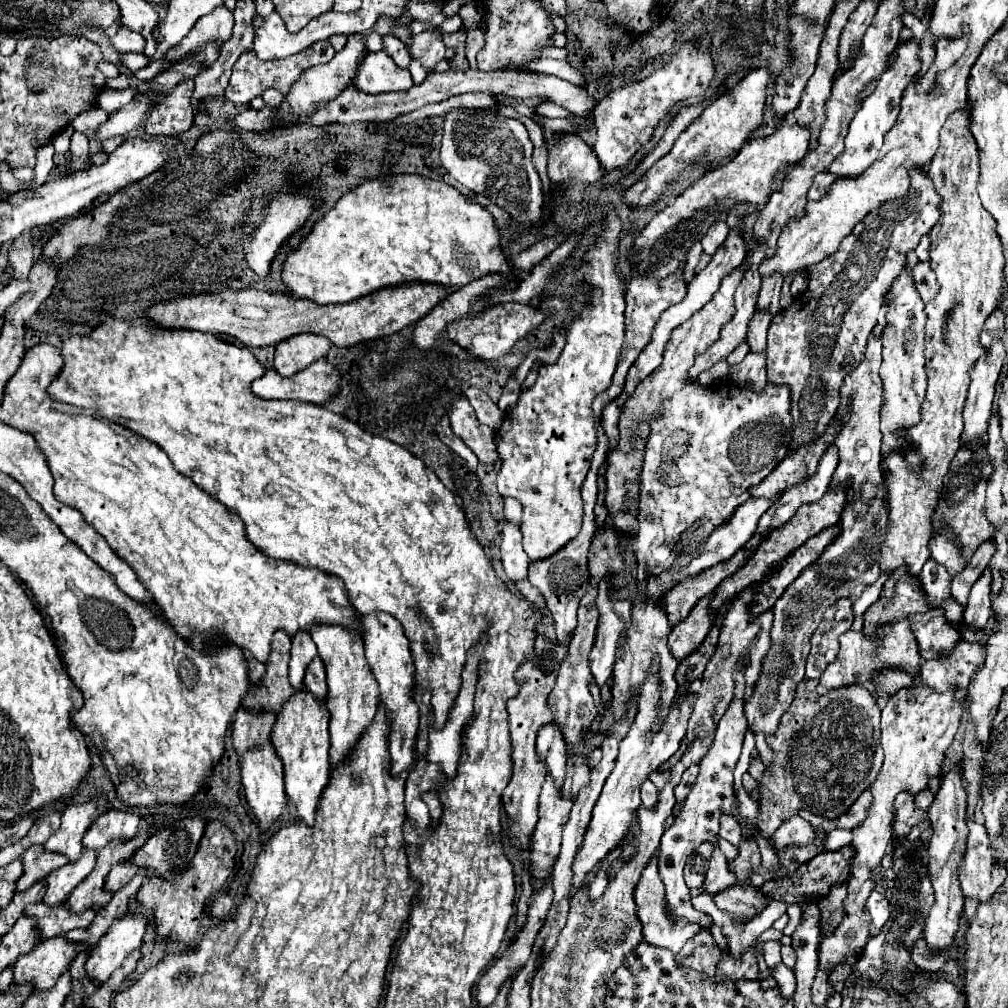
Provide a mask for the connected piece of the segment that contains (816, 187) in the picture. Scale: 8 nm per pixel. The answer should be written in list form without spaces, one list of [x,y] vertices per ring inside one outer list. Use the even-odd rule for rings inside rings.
[[[820,173],[820,175],[814,179],[814,183],[812,183],[810,191],[808,191],[808,199],[812,199],[812,201],[822,199],[822,197],[826,195],[828,187],[830,187],[834,181],[836,181],[836,177],[834,177],[832,173]]]

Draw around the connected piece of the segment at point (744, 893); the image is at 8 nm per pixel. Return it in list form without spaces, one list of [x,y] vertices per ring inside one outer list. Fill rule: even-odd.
[[[736,883],[734,887],[714,895],[714,903],[722,911],[728,911],[736,921],[746,923],[764,911],[764,907],[768,905],[768,897],[760,891],[752,891],[752,885],[742,887]]]

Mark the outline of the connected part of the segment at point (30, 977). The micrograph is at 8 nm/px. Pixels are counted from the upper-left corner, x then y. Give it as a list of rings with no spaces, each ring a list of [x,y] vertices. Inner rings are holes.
[[[54,937],[38,943],[30,953],[16,961],[14,985],[32,983],[38,991],[54,987],[60,975],[70,969],[70,963],[84,949],[86,943],[68,943],[66,937]]]

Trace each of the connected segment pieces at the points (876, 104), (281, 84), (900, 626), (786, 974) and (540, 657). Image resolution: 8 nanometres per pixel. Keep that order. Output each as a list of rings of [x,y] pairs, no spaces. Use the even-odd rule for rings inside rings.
[[[908,39],[908,43],[898,43],[896,51],[892,51],[892,55],[888,57],[886,69],[880,75],[876,89],[864,99],[862,107],[854,115],[854,119],[850,123],[850,131],[846,135],[846,143],[844,143],[846,147],[830,165],[832,173],[836,173],[838,177],[858,177],[862,171],[866,171],[866,167],[870,167],[874,163],[874,159],[878,159],[878,153],[882,149],[882,139],[898,117],[904,89],[914,81],[920,67],[922,67],[922,63],[918,59],[918,41]]]
[[[318,41],[312,47],[308,47],[306,51],[290,57],[290,59],[274,59],[274,61],[260,61],[252,51],[246,51],[240,55],[240,59],[234,63],[232,67],[232,79],[228,83],[226,89],[226,99],[234,101],[234,103],[250,103],[254,97],[262,95],[266,89],[274,87],[278,89],[282,95],[286,95],[286,91],[290,89],[290,85],[294,83],[294,79],[298,79],[298,75],[314,65],[326,63],[334,57],[334,47],[328,41]]]
[[[900,619],[894,625],[880,627],[878,633],[882,635],[880,643],[870,637],[866,639],[862,633],[844,633],[840,637],[840,653],[838,653],[836,661],[830,663],[826,667],[826,671],[822,673],[818,691],[832,691],[838,687],[848,687],[850,683],[868,683],[868,681],[872,681],[872,675],[876,671],[890,671],[890,669],[900,669],[916,679],[918,671],[920,671],[920,653],[918,653],[916,639],[910,631],[910,621]]]
[[[778,965],[774,971],[772,971],[776,983],[778,983],[778,989],[782,993],[782,997],[786,999],[792,999],[794,997],[794,991],[796,991],[796,979],[794,979],[794,971],[788,969],[786,965]]]
[[[538,635],[536,637],[536,659],[530,661],[530,663],[520,665],[516,675],[514,675],[514,679],[516,679],[516,683],[520,687],[520,693],[514,699],[510,699],[510,703],[508,703],[514,773],[512,773],[512,779],[510,779],[508,787],[502,793],[502,803],[504,803],[504,809],[506,809],[508,817],[510,817],[512,843],[518,845],[520,849],[528,849],[530,835],[532,835],[532,831],[536,827],[538,791],[540,791],[540,787],[544,783],[544,777],[546,777],[546,767],[536,757],[534,739],[536,739],[538,729],[552,721],[552,713],[550,713],[550,709],[546,705],[546,697],[552,691],[552,687],[556,685],[558,669],[560,669],[560,663],[562,663],[564,657],[566,657],[566,647],[564,645],[552,645],[548,639]]]

